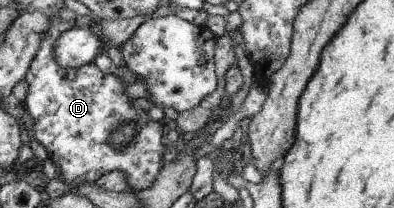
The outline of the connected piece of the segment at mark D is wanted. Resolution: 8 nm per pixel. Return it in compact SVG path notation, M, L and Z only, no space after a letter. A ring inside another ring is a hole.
M52 31L45 34L30 63L32 70L24 77L29 88L23 105L33 123L31 126L33 138L47 151L48 158L60 169L62 180L69 189L75 189L81 181L96 182L110 171L121 171L126 176L132 192L147 189L162 168L164 123L153 122L147 111L135 108L131 98L125 93L125 82L113 74L103 74L93 63L74 68L58 66L54 58L54 35ZM131 124L132 139L121 150L112 147L110 135L120 127Z

